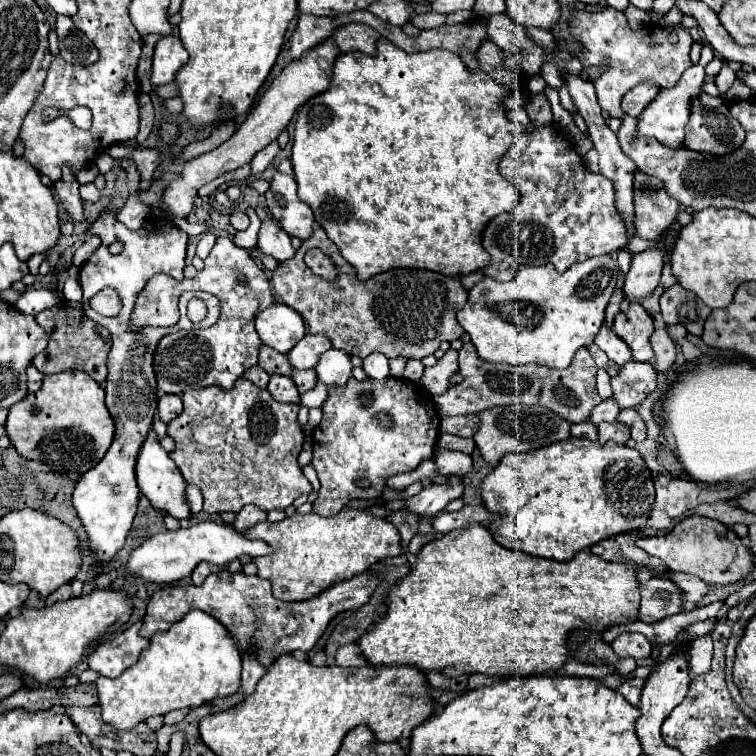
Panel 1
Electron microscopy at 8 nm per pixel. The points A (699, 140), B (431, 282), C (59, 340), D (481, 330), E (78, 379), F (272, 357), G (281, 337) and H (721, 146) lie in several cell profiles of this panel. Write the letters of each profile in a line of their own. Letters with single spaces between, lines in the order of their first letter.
A H
B
C
D
E
F
G

